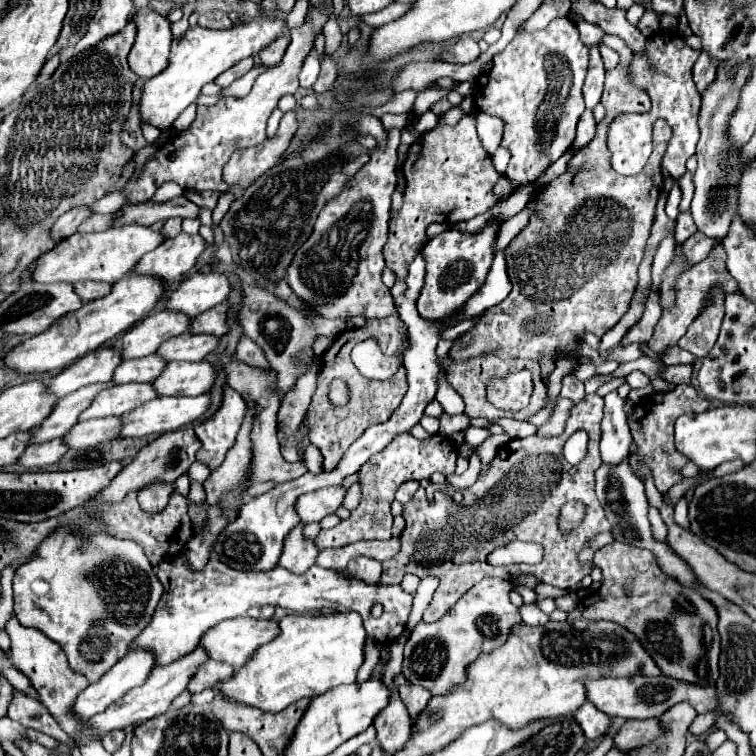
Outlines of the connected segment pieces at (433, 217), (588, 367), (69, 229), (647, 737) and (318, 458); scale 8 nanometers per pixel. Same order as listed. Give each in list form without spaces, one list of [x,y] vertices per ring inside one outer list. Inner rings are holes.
[[[473,112],[465,114],[455,126],[439,124],[425,132],[417,142],[411,144],[405,164],[407,162],[411,162],[409,174],[413,174],[413,178],[405,178],[405,200],[397,220],[393,216],[389,222],[389,236],[383,247],[385,262],[399,280],[405,280],[409,264],[427,243],[426,229],[429,224],[457,224],[461,220],[483,214],[495,204],[493,186],[501,178],[501,174],[495,172],[491,164],[491,156],[481,146]],[[421,192],[425,198],[421,198]]]
[[[579,364],[579,366],[575,366],[575,368],[571,370],[571,374],[573,374],[577,380],[585,382],[585,380],[589,380],[589,378],[595,376],[595,366],[593,366],[593,364]]]
[[[75,206],[75,208],[71,208],[63,216],[59,216],[59,220],[55,222],[55,226],[51,228],[53,238],[59,240],[59,238],[65,238],[69,234],[75,234],[77,228],[79,228],[79,224],[83,220],[87,220],[89,216],[93,216],[93,212],[91,212],[89,206]]]
[[[627,720],[615,734],[615,746],[623,752],[639,748],[661,734],[659,720]]]
[[[309,446],[309,448],[305,450],[305,466],[309,468],[309,472],[323,472],[322,462],[323,458],[317,448]]]

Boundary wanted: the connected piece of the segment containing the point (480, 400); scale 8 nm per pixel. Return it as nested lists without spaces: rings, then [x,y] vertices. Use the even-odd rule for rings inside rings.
[[[495,354],[477,356],[477,358],[471,358],[471,360],[463,360],[463,362],[457,362],[457,360],[453,360],[453,358],[447,358],[447,362],[443,362],[443,372],[445,372],[447,382],[463,396],[463,400],[465,400],[465,414],[467,414],[469,418],[489,418],[489,420],[491,420],[491,418],[503,418],[503,416],[507,416],[507,418],[515,418],[515,420],[527,420],[529,416],[537,414],[537,412],[545,406],[545,398],[547,398],[545,392],[547,392],[547,388],[541,384],[541,378],[539,378],[539,362],[537,362],[537,360],[521,358],[499,360]],[[523,369],[531,370],[531,374],[533,374],[533,386],[535,386],[529,406],[527,406],[525,410],[521,410],[521,412],[515,412],[515,414],[511,414],[511,412],[501,412],[501,410],[497,410],[495,406],[491,406],[491,404],[487,402],[487,398],[485,398],[485,384],[487,384],[487,380],[493,377],[505,377]]]

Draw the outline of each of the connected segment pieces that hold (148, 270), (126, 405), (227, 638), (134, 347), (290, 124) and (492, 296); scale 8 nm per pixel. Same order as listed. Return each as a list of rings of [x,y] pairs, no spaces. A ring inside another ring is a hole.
[[[181,232],[177,238],[165,240],[161,246],[157,246],[157,250],[145,254],[141,262],[137,262],[137,266],[133,268],[133,274],[155,276],[169,284],[187,274],[205,248],[207,244],[199,234],[189,236]]]
[[[123,384],[101,390],[97,398],[93,398],[91,406],[81,412],[79,420],[89,418],[105,418],[105,416],[121,416],[149,400],[155,398],[155,390],[151,384]]]
[[[239,616],[219,622],[213,630],[207,630],[201,636],[199,646],[209,654],[209,658],[227,662],[239,670],[253,652],[265,642],[271,642],[277,632],[277,620],[253,620],[249,616]]]
[[[153,312],[133,328],[129,328],[119,340],[119,354],[123,360],[143,358],[153,354],[165,340],[187,332],[189,318],[185,314],[173,312]]]
[[[285,112],[279,124],[279,130],[273,138],[267,138],[261,146],[235,152],[223,172],[223,178],[229,184],[229,190],[233,194],[245,190],[261,174],[273,168],[287,152],[289,142],[295,136],[295,130],[297,130],[295,112]]]
[[[497,252],[493,266],[487,274],[485,286],[481,286],[481,290],[477,294],[473,294],[473,298],[469,298],[469,302],[465,304],[465,318],[463,320],[469,320],[469,318],[485,312],[487,308],[503,302],[509,292],[511,292],[511,282],[507,276],[505,258],[503,258],[503,252]]]

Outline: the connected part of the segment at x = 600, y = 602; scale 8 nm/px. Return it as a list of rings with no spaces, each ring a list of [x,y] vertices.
[[[613,542],[595,554],[595,564],[601,568],[605,582],[601,580],[601,588],[587,598],[587,606],[579,616],[593,622],[609,620],[627,628],[665,676],[715,686],[721,654],[715,606],[701,598],[699,592],[665,576],[649,550]]]

